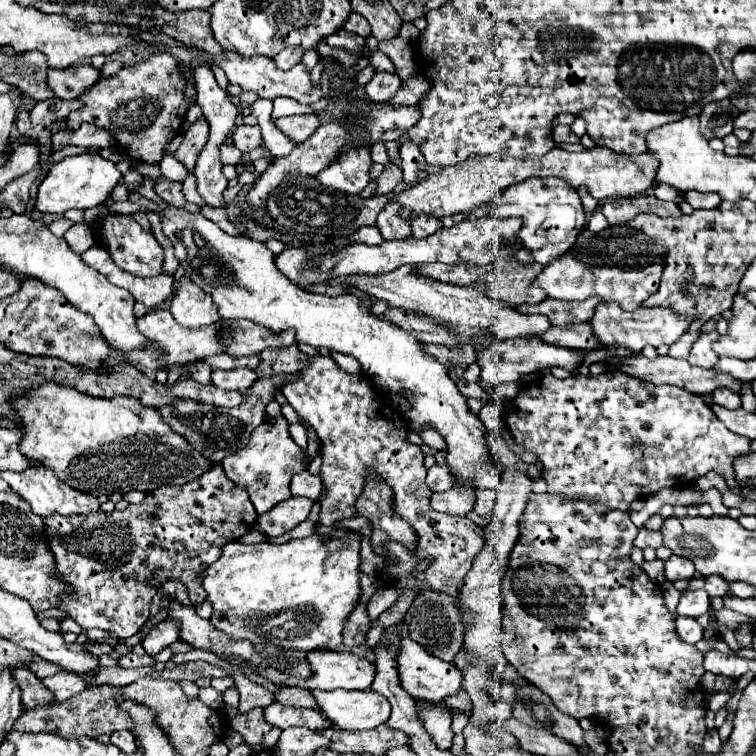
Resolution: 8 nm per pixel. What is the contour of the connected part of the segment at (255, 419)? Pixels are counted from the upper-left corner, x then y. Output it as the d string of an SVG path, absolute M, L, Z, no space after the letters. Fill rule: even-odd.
M282 375L276 377L262 377L252 385L252 393L244 395L244 401L238 407L232 409L224 409L224 407L214 407L214 405L204 405L204 403L196 403L190 399L178 399L172 405L166 405L160 409L164 421L180 435L184 435L190 445L200 451L202 455L206 455L212 463L220 463L220 459L224 459L226 455L232 455L234 451L238 451L240 447L244 447L248 443L250 433L264 423L266 419L266 405L274 399L274 391L280 389L282 385Z

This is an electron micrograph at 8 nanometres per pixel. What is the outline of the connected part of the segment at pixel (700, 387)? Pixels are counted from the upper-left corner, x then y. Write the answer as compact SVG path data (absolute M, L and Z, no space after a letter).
M634 355L634 357L628 357L624 363L620 363L618 367L620 371L624 371L626 375L632 375L632 377L638 377L638 379L644 379L644 381L650 381L654 385L674 385L674 387L682 387L686 391L692 391L694 395L708 395L712 393L714 389L718 387L726 387L734 393L740 395L740 389L742 389L742 381L740 379L734 379L732 375L728 373L722 373L722 371L714 371L714 369L702 369L702 367L692 367L688 365L684 359L674 359L674 357L656 357L654 361L646 359L644 355Z

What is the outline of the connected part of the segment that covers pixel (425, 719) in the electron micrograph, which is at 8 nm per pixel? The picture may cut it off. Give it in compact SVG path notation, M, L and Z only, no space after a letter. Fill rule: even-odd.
M418 701L416 707L418 707L418 719L422 721L430 739L440 749L448 751L452 747L452 737L454 737L454 731L450 729L452 715L442 711L440 707L434 707L434 703L430 703L430 701Z

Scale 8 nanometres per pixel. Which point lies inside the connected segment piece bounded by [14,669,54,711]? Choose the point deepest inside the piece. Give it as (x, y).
(34, 694)

